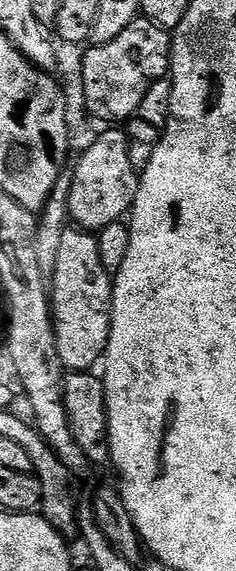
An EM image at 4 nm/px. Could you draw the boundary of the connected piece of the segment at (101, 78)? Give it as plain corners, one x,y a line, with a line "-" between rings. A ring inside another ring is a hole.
140,17
124,29
109,45
88,46
83,55
83,103
103,125
123,125
136,118
141,100
149,93
149,85
168,78
171,69
172,32
158,27
153,20

